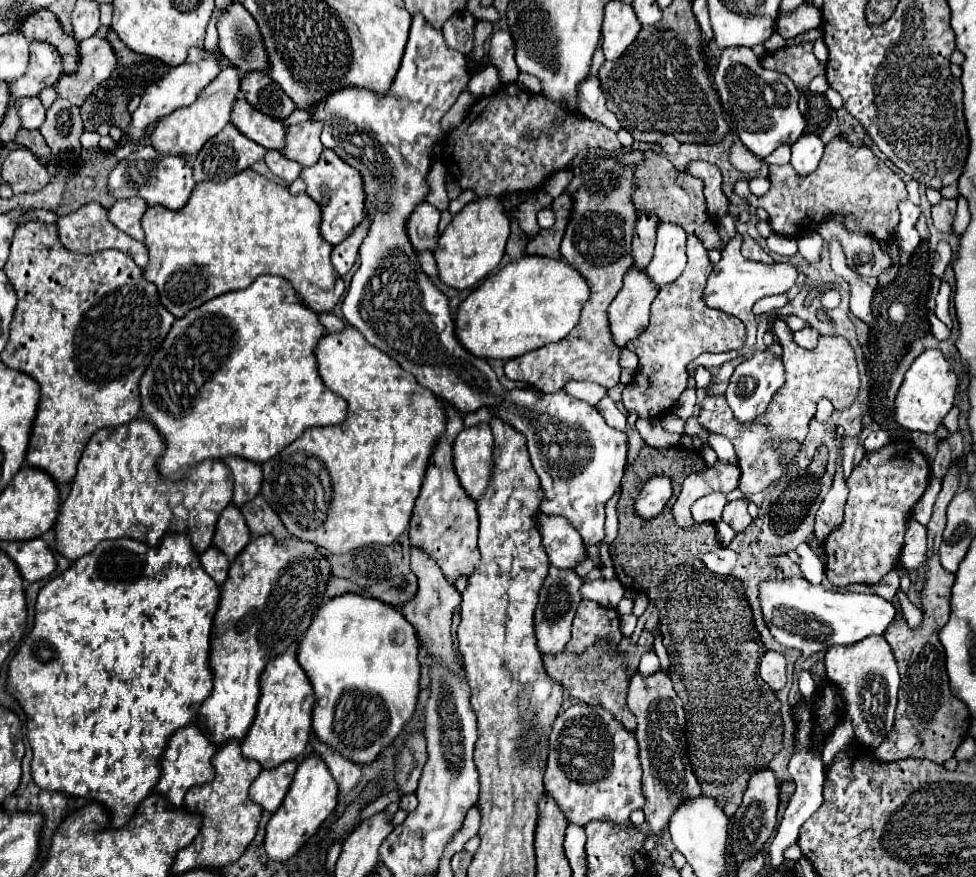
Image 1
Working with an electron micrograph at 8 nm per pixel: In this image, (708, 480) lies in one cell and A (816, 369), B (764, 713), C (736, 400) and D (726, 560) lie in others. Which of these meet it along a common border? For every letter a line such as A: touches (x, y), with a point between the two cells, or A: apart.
A: touches (739, 475)
B: touches (677, 497)
C: apart
D: apart

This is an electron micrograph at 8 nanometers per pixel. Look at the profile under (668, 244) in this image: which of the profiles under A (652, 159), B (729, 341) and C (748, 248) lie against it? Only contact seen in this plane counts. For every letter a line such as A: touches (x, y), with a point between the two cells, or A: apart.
A: touches (677, 224)
B: touches (685, 265)
C: apart

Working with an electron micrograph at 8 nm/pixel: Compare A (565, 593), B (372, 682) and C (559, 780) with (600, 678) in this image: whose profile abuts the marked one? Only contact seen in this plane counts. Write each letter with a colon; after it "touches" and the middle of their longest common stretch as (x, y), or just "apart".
A: touches (553, 654)
B: apart
C: touches (609, 712)

